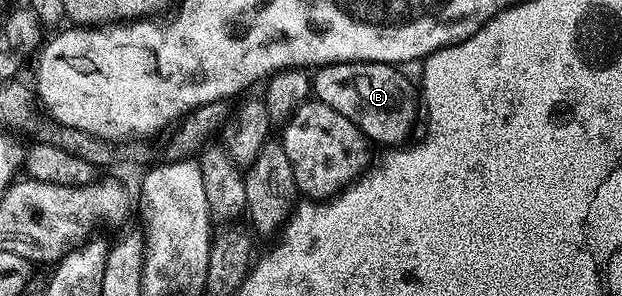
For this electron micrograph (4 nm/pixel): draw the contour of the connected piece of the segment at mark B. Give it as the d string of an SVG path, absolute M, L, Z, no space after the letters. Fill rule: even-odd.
M335 62L319 67L312 76L315 99L346 116L371 143L398 146L407 141L414 106L405 89L408 84L398 70L384 62Z

